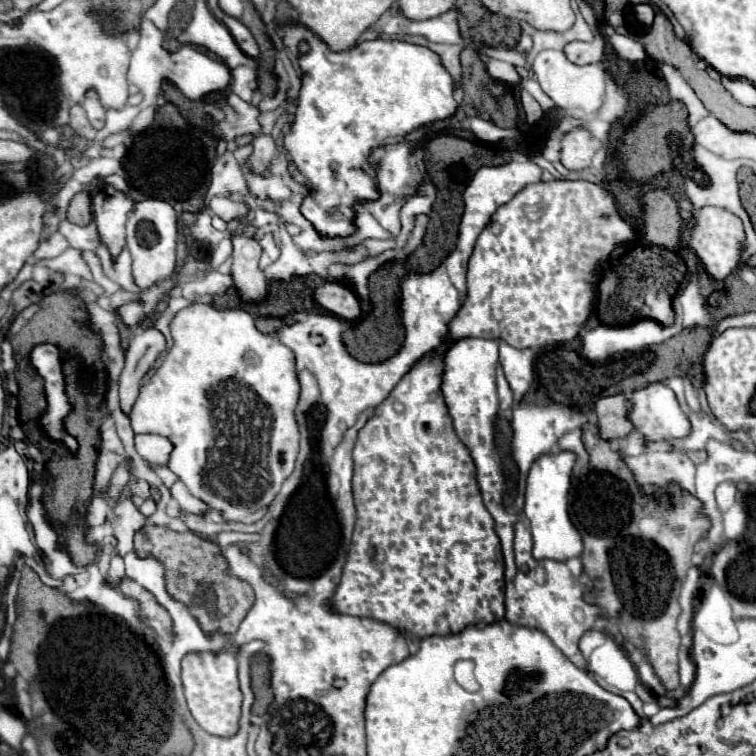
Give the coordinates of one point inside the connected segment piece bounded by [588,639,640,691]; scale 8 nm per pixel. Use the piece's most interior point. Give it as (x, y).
(609, 661)

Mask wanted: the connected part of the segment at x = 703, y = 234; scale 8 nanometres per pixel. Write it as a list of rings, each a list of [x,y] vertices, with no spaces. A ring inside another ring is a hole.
[[[702,207],[693,211],[696,226],[690,231],[690,241],[688,247],[698,255],[702,261],[704,269],[708,275],[716,281],[724,281],[738,265],[740,265],[740,255],[744,251],[744,241],[746,241],[746,231],[734,213],[718,207]]]

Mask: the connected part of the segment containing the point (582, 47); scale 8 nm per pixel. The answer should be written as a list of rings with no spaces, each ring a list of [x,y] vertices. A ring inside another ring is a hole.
[[[598,35],[594,41],[590,43],[582,43],[582,41],[574,41],[568,43],[564,49],[566,57],[580,57],[576,65],[588,65],[588,63],[600,63],[604,59],[604,39]]]

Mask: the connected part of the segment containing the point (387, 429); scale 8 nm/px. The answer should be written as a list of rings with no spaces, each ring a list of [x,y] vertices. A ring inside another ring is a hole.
[[[438,353],[428,355],[424,361],[418,361],[412,367],[412,371],[396,385],[396,389],[392,389],[390,397],[376,409],[374,417],[368,419],[368,423],[358,433],[358,441],[356,441],[356,447],[352,453],[354,455],[354,489],[352,491],[354,491],[357,515],[354,519],[355,527],[341,525],[343,537],[344,534],[351,536],[352,545],[350,545],[347,554],[346,565],[343,566],[342,581],[334,593],[334,609],[338,613],[356,615],[356,617],[370,617],[370,619],[388,623],[400,631],[412,633],[420,639],[430,637],[430,635],[456,635],[460,631],[464,631],[468,625],[484,627],[484,625],[490,625],[490,623],[504,619],[504,557],[502,557],[502,549],[500,549],[500,539],[494,533],[494,519],[488,515],[488,511],[482,503],[482,495],[476,485],[476,469],[474,469],[472,457],[470,457],[468,449],[462,447],[460,439],[454,433],[452,419],[448,417],[448,411],[446,411],[446,405],[444,405],[444,399],[440,393],[440,373],[442,373],[442,361],[440,361]],[[428,451],[430,453],[434,451],[438,457],[428,459]],[[376,551],[384,553],[384,561],[376,561]]]

